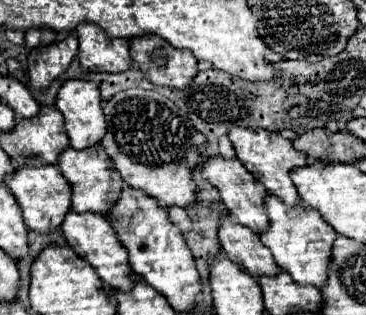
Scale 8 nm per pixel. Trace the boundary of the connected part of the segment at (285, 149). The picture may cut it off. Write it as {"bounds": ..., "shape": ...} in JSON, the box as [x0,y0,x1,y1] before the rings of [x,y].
{"bounds":[229,126,307,206],"shape":[[[239,126],[229,130],[229,140],[233,142],[233,148],[237,152],[239,162],[251,174],[255,174],[255,178],[267,188],[269,194],[275,194],[287,206],[299,204],[299,194],[297,194],[297,190],[295,190],[295,186],[293,186],[293,182],[289,178],[289,172],[295,166],[307,164],[307,156],[303,152],[295,150],[291,140],[285,140],[277,132],[269,132],[269,130],[263,130],[263,128],[239,128]]]}

